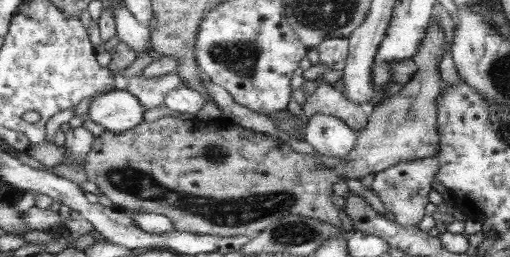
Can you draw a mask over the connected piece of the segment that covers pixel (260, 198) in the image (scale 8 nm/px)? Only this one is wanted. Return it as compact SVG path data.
M434 18L431 19L431 25L427 29L427 35L423 39L422 46L419 47L418 54L415 55L414 63L416 63L416 76L410 80L410 82L402 85L402 90L392 97L386 98L382 104L378 106L370 107L368 115L368 124L364 130L358 130L356 132L356 146L351 150L346 157L330 157L328 155L320 155L319 158L315 158L311 155L302 155L292 150L290 146L286 146L284 142L266 135L261 132L254 132L248 128L244 128L234 124L232 122L206 122L200 121L198 118L193 119L181 119L180 117L162 117L156 119L156 121L145 121L133 130L118 134L115 132L105 131L94 141L90 154L85 157L84 170L88 176L88 180L93 181L100 189L100 193L105 195L110 201L114 201L114 205L117 209L128 210L132 212L144 212L150 214L159 214L168 216L173 223L173 229L176 231L185 231L188 233L195 233L200 235L217 235L218 237L232 237L234 235L247 235L248 237L256 237L258 233L272 225L275 221L280 218L286 218L286 215L300 215L306 218L314 218L323 220L326 223L331 223L339 229L356 230L357 227L354 225L353 219L346 215L340 208L334 206L331 203L331 197L333 195L332 186L337 181L345 181L345 177L350 179L360 179L371 173L378 173L388 169L388 167L400 163L400 160L417 160L424 159L425 157L436 156L439 147L439 133L437 130L437 99L439 93L444 87L444 82L440 75L440 61L442 61L442 54L446 50L446 40L442 33L442 28L438 24L434 24Z

